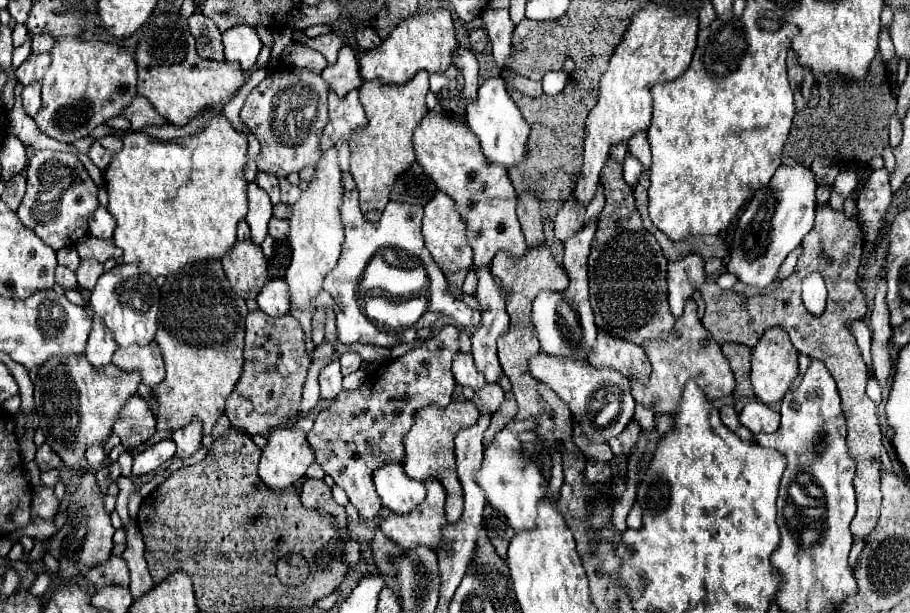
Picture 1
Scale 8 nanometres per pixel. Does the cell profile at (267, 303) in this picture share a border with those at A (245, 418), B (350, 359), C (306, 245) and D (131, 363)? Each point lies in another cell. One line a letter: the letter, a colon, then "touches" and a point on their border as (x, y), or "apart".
A: touches (271, 316)
B: apart
C: touches (288, 293)
D: apart

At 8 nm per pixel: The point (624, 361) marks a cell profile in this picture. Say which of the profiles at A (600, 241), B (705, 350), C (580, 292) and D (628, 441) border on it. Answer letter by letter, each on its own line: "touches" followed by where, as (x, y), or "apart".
A: touches (620, 338)
B: touches (650, 366)
C: touches (593, 347)
D: apart

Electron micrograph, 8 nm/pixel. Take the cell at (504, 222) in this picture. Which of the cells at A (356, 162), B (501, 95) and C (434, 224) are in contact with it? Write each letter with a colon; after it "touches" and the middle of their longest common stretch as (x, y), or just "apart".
A: touches (413, 134)
B: touches (480, 148)
C: touches (463, 221)

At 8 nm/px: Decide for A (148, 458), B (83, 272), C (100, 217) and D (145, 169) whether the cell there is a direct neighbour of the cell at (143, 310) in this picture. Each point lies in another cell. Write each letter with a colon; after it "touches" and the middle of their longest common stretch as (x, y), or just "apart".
A: apart
B: touches (95, 282)
C: apart
D: touches (139, 269)

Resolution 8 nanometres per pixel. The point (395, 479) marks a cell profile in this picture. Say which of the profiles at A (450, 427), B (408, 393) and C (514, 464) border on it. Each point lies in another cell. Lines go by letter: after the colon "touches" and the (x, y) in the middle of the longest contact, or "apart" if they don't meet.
A: touches (408, 475)
B: touches (374, 481)
C: apart

